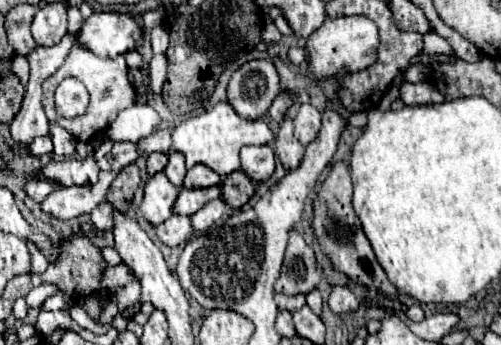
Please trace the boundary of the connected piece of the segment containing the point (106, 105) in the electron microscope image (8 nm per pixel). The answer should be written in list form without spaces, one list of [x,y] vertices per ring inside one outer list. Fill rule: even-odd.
[[[74,44],[72,46],[72,52],[68,54],[68,58],[64,60],[64,64],[60,66],[60,70],[56,74],[52,74],[50,78],[46,78],[46,82],[42,84],[42,106],[44,106],[44,112],[48,116],[50,122],[62,126],[64,130],[68,130],[76,140],[80,142],[88,142],[94,138],[94,134],[98,132],[104,132],[110,128],[110,124],[116,120],[116,116],[134,104],[134,88],[132,84],[128,82],[128,66],[126,66],[126,60],[124,56],[116,56],[116,58],[100,58],[96,56],[92,50],[84,48],[82,44]],[[68,76],[76,76],[80,78],[88,92],[90,92],[90,110],[80,116],[80,118],[74,118],[74,120],[66,120],[66,118],[60,118],[56,116],[54,112],[54,88],[58,86],[60,80],[68,78]]]

